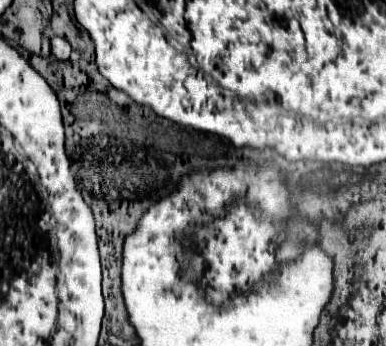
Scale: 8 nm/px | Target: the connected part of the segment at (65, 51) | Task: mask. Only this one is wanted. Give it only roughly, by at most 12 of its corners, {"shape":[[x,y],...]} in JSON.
{"shape":[[51,37],[51,55],[69,59],[71,45],[63,37]]}

